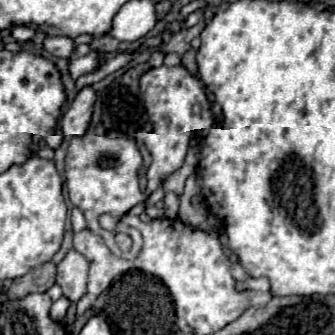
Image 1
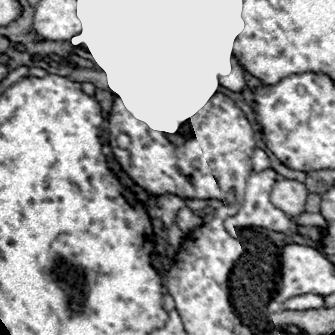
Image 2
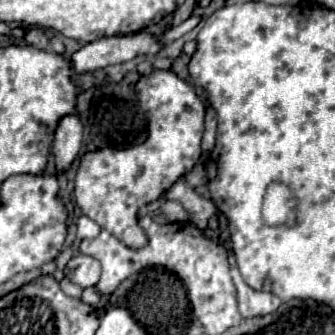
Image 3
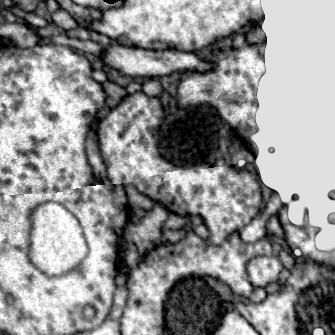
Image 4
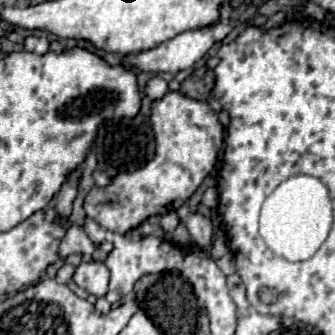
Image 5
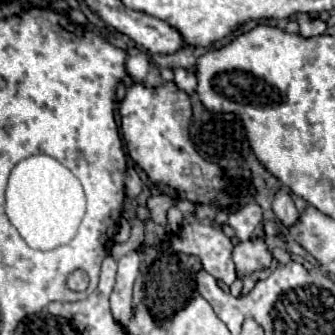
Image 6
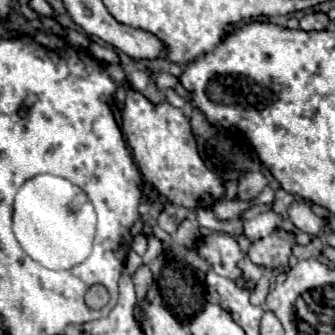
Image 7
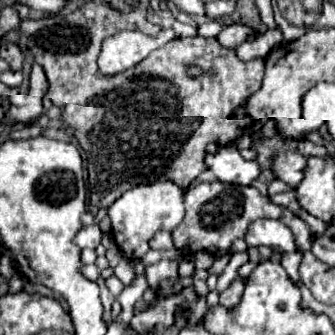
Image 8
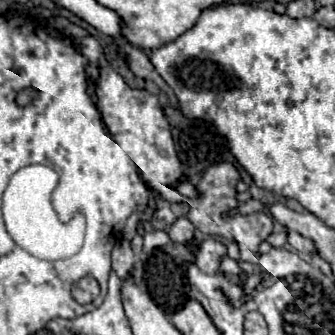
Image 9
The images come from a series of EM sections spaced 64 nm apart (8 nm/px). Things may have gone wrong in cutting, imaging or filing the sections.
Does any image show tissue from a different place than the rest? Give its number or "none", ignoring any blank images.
8

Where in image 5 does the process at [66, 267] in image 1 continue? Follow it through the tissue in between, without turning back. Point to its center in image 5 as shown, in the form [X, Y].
[93, 276]

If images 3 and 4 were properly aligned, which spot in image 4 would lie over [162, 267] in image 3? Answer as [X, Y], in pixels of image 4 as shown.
[186, 282]

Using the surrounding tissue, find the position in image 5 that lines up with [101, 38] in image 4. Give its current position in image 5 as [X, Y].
[196, 27]

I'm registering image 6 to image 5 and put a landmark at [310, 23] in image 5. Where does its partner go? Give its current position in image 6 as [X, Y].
[34, 8]

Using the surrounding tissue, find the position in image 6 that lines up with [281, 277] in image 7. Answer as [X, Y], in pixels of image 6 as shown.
[264, 275]

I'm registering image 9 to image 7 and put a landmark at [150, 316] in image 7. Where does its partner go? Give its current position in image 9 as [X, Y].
[137, 312]

